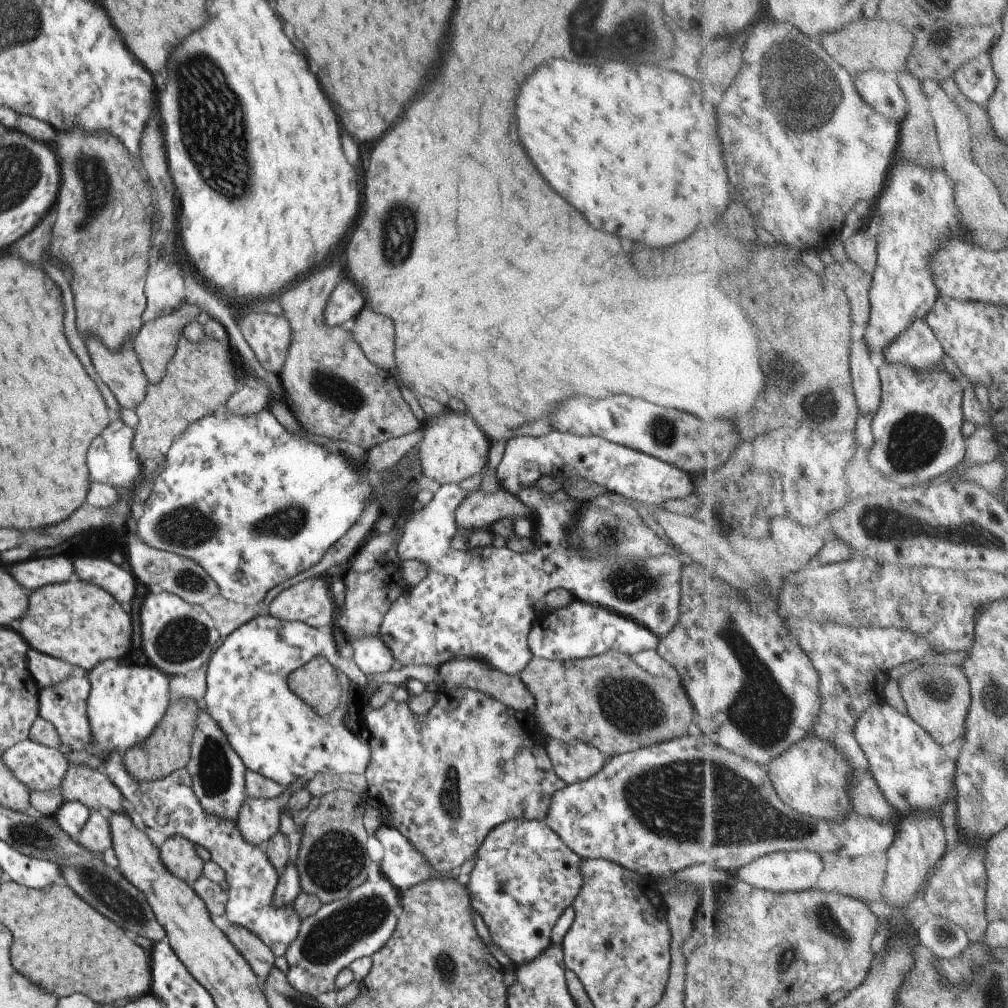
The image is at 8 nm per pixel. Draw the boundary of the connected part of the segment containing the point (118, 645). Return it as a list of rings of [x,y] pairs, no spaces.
[[[76,575],[70,576],[68,582],[62,584],[46,584],[30,591],[28,596],[28,611],[15,625],[16,631],[29,644],[30,649],[54,656],[90,671],[101,660],[116,658],[124,661],[132,651],[132,619],[120,603],[103,588],[83,581]]]

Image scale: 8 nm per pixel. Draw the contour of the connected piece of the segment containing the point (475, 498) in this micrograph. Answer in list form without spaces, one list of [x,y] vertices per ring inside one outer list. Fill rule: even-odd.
[[[482,487],[468,491],[462,506],[455,514],[456,528],[463,529],[468,536],[478,529],[492,530],[499,520],[515,521],[518,518],[535,516],[534,508],[517,496],[500,488],[497,492],[484,492]]]

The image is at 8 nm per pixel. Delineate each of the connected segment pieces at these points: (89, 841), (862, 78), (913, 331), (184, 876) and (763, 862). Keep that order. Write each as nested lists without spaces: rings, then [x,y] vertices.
[[[94,808],[82,832],[76,837],[80,846],[90,852],[104,852],[113,846],[110,823],[105,811]]]
[[[864,71],[856,77],[856,84],[860,96],[863,96],[872,108],[902,126],[911,111],[911,104],[899,76],[887,72]]]
[[[927,319],[916,320],[912,328],[888,352],[884,353],[884,359],[892,364],[908,364],[924,372],[924,370],[942,370],[946,372],[946,349],[939,336],[936,336],[934,328],[928,324]]]
[[[184,836],[168,837],[159,850],[162,864],[180,880],[192,884],[202,874],[205,862],[198,856],[194,844]]]
[[[799,850],[794,852],[775,852],[755,860],[752,864],[739,870],[737,877],[764,890],[773,890],[780,894],[789,892],[806,892],[816,890],[814,886],[824,872],[825,860],[817,851]]]

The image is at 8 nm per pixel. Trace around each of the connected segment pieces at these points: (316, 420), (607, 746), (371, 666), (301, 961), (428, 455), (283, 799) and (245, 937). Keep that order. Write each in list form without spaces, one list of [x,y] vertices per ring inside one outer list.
[[[333,261],[279,294],[283,314],[292,327],[292,342],[279,374],[284,392],[292,400],[291,411],[306,432],[326,440],[346,440],[369,451],[390,438],[414,432],[421,425],[394,376],[366,358],[352,332],[326,324],[324,309],[340,274],[339,263]]]
[[[618,650],[574,660],[546,660],[533,656],[518,676],[534,697],[534,716],[541,727],[540,731],[561,744],[584,741],[611,759],[695,731],[693,704],[682,683],[652,676],[632,660],[632,655]]]
[[[379,636],[347,638],[347,641],[354,650],[352,660],[366,676],[386,674],[386,672],[392,670],[396,660],[390,648],[384,644],[384,641]]]
[[[383,875],[350,890],[346,898],[321,904],[318,912],[302,921],[296,940],[284,952],[288,982],[312,998],[334,990],[336,974],[356,958],[376,954],[396,930],[400,893]]]
[[[448,409],[446,414],[429,419],[424,426],[426,432],[419,444],[420,465],[424,478],[431,486],[457,485],[487,466],[491,444],[468,411],[460,413]]]
[[[287,792],[268,800],[248,797],[236,821],[244,840],[252,846],[264,846],[278,832],[282,810],[288,804]]]
[[[230,924],[225,935],[248,961],[260,982],[266,980],[266,976],[270,976],[272,966],[275,966],[277,959],[272,950],[254,932],[250,932],[248,928],[238,926],[238,924]]]

